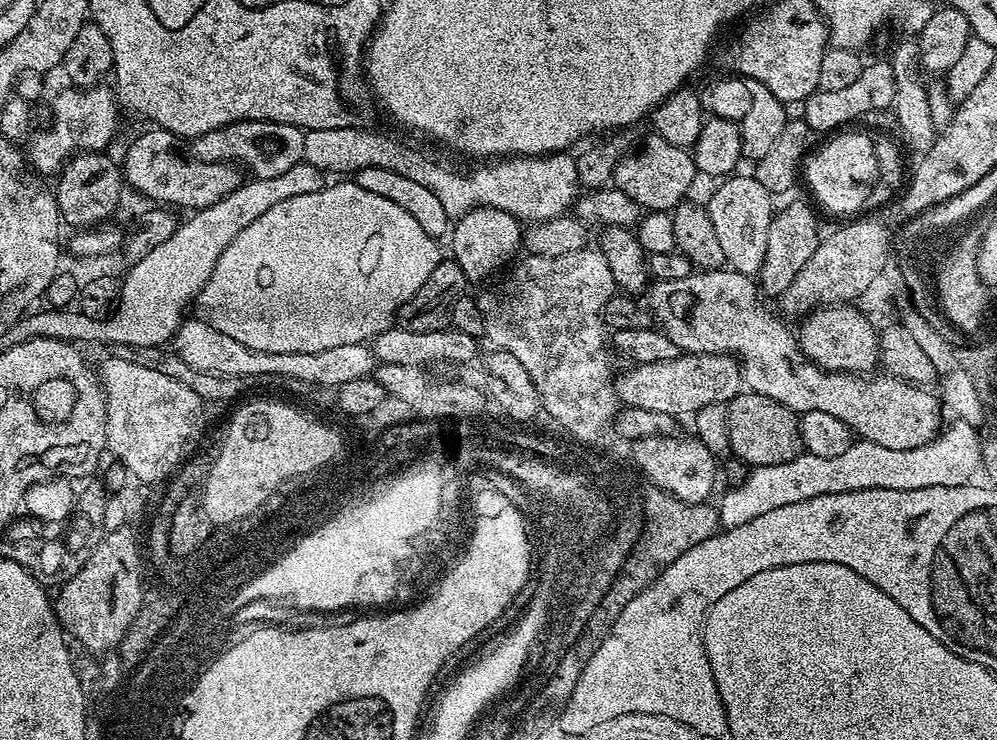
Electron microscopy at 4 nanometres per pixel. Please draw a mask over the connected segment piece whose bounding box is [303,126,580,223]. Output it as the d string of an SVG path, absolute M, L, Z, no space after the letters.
M361 126L358 128L338 127L337 130L306 130L303 140L303 161L312 166L318 166L319 169L329 173L347 172L347 174L353 174L368 167L392 170L407 179L415 180L419 185L432 192L450 220L457 220L478 206L488 206L504 210L521 222L536 223L565 215L575 203L580 190L575 155L567 151L548 153L544 156L502 158L495 162L485 163L488 165L480 167L474 176L464 176L432 160L428 155L408 144L405 145L386 134L372 132L366 128Z

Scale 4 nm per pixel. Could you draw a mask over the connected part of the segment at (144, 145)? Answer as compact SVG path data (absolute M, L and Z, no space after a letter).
M155 126L149 129L149 132L133 138L132 145L125 150L124 160L122 159L127 187L152 200L148 202L171 206L176 210L199 210L214 206L214 202L222 202L226 194L234 194L234 190L238 190L238 186L245 183L246 176L243 176L245 173L241 165L235 162L202 162L202 158L195 156L189 145L170 130Z

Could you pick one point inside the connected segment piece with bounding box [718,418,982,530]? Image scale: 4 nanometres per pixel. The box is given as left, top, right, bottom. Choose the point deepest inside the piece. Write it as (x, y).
(953, 458)

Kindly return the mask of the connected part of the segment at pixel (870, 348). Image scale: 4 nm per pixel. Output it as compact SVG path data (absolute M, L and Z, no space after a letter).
M836 303L813 308L806 318L799 321L798 339L800 348L809 360L829 372L855 372L868 374L881 363L878 329L867 315L851 303Z

